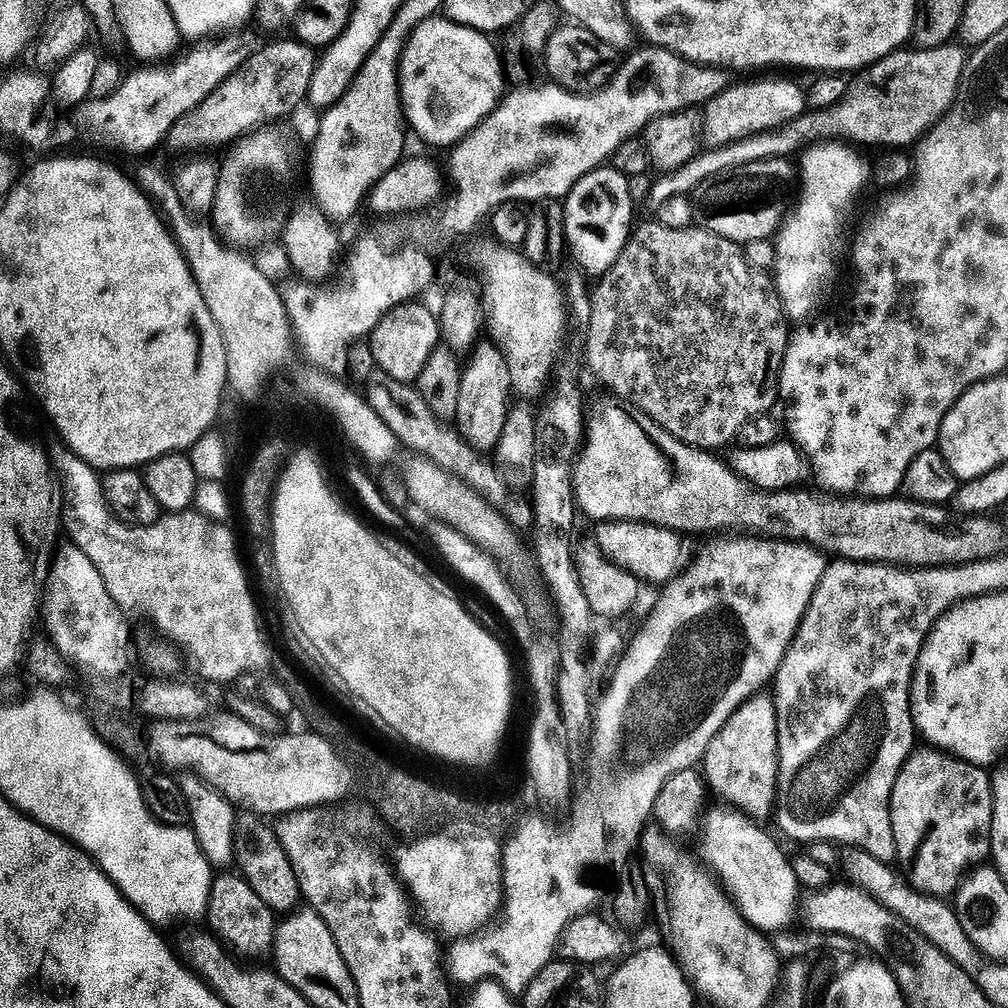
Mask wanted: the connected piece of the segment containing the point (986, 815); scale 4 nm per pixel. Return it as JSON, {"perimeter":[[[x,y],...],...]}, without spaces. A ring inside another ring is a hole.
{"perimeter":[[[936,746],[917,747],[904,763],[892,791],[896,860],[908,871],[907,883],[929,897],[932,895],[932,898],[951,897],[970,870],[983,865],[992,855],[993,810],[992,778],[985,769],[965,760],[957,760],[951,752]]]}

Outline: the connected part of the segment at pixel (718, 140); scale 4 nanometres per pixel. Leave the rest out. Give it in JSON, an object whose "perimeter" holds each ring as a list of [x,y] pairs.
{"perimeter":[[[756,80],[753,84],[733,83],[722,95],[708,102],[703,113],[702,136],[711,147],[722,147],[756,136],[760,132],[771,132],[781,128],[791,120],[805,115],[808,107],[808,92],[805,86],[803,88],[792,80]]]}

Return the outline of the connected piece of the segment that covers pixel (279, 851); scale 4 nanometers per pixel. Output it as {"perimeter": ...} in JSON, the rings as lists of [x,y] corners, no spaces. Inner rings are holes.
{"perimeter":[[[252,810],[241,811],[236,817],[234,864],[235,867],[240,867],[237,868],[239,875],[252,887],[254,894],[258,894],[273,913],[287,913],[293,907],[291,904],[296,899],[301,899],[300,883],[294,874],[294,866],[278,838],[275,827],[265,817]]]}

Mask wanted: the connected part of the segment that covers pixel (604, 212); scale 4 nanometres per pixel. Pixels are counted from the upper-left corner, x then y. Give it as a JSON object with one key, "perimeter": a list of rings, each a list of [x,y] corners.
{"perimeter":[[[601,166],[586,174],[563,201],[566,234],[571,251],[576,251],[576,264],[593,278],[599,278],[612,269],[634,232],[629,177],[619,167],[608,167],[612,166]]]}

